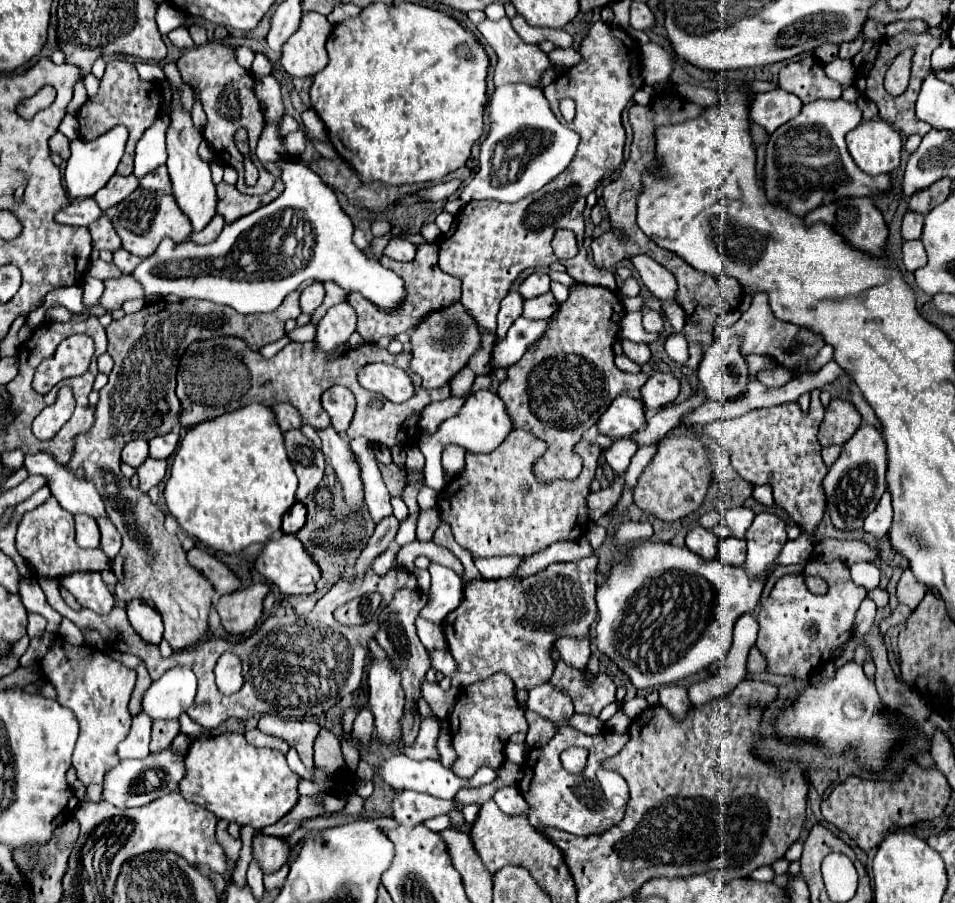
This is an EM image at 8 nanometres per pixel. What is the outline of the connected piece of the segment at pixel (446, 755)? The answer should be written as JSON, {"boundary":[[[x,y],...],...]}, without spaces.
{"boundary":[[[441,728],[437,748],[439,748],[439,754],[441,754],[441,764],[451,770],[451,764],[455,760],[455,750],[453,750],[453,744],[451,744],[451,736],[447,734],[445,728]]]}

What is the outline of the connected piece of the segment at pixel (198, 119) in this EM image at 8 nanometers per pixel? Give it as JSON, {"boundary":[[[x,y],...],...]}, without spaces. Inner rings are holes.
{"boundary":[[[193,87],[191,88],[194,92],[194,100],[195,100],[191,116],[195,127],[202,132],[205,127],[205,124],[207,123],[207,119],[200,102],[197,100],[197,94],[194,88]]]}

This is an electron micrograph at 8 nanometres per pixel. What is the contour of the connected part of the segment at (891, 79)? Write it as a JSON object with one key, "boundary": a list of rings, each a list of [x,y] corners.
{"boundary":[[[903,50],[895,62],[891,64],[891,68],[887,70],[887,76],[885,76],[885,90],[893,96],[901,94],[907,84],[909,84],[909,68],[911,68],[911,56],[913,52],[911,50]]]}

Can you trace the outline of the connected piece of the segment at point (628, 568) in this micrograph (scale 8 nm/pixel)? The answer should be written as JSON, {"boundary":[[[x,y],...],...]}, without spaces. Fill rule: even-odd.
{"boundary":[[[641,542],[611,566],[607,580],[597,588],[599,618],[593,638],[595,648],[609,656],[637,690],[677,682],[713,664],[721,652],[725,656],[731,650],[733,624],[743,612],[753,612],[763,586],[763,578],[751,580],[743,568],[719,564],[719,560],[703,560],[671,542]]]}

